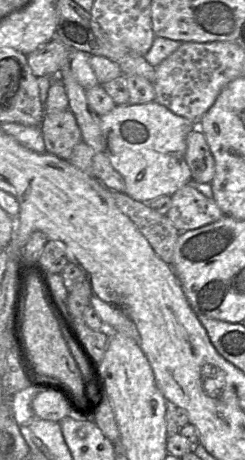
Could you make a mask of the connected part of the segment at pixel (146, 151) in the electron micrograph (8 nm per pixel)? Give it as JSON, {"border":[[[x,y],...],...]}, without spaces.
{"border":[[[153,101],[138,105],[116,105],[109,113],[101,116],[100,121],[103,153],[113,168],[124,178],[125,193],[132,199],[148,203],[161,196],[172,196],[192,180],[191,170],[186,161],[186,139],[189,133],[198,127],[188,119]]]}

